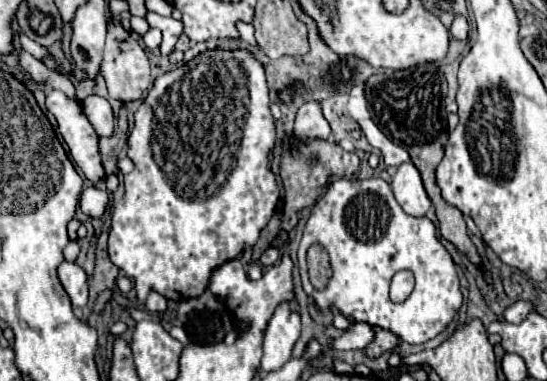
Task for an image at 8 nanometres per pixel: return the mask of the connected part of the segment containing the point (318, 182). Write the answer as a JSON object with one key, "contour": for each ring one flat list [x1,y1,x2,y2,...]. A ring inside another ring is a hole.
{"contour":[[310,141,304,143,298,149,298,155,292,157,290,153,286,153,282,157,282,167,280,167,280,175,284,181,284,189,286,189,286,207,310,207,313,206,318,195,322,195,326,187,326,181,331,177,346,177,350,179,360,167,360,159,354,153,344,151,340,145,330,145,328,141],[292,167,300,167,300,169,292,169]]}

